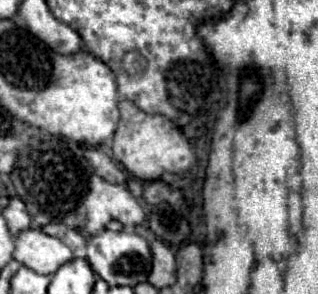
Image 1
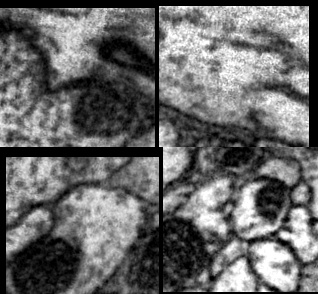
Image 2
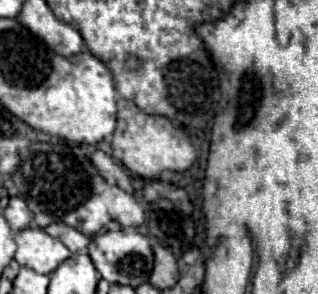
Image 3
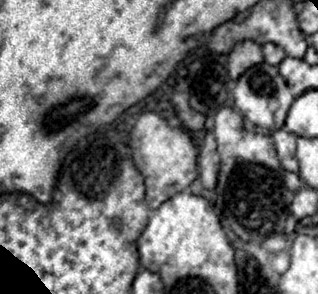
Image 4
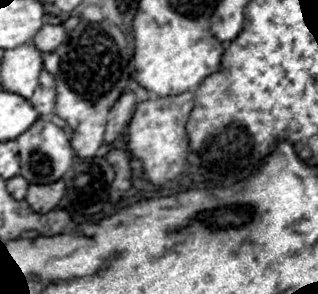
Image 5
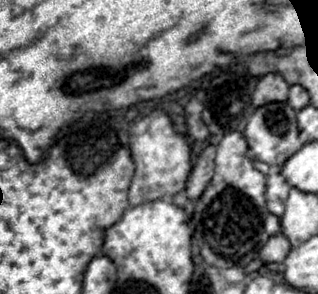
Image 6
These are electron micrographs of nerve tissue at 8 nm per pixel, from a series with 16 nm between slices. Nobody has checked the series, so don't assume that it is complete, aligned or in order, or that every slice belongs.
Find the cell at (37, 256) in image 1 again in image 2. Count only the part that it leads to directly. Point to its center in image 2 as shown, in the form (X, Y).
(237, 284)

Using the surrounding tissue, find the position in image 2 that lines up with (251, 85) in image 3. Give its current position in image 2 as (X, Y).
(118, 50)

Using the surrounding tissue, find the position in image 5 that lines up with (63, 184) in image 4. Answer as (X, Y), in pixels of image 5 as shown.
(262, 152)

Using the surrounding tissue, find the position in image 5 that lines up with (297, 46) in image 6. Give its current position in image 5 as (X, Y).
(15, 239)

